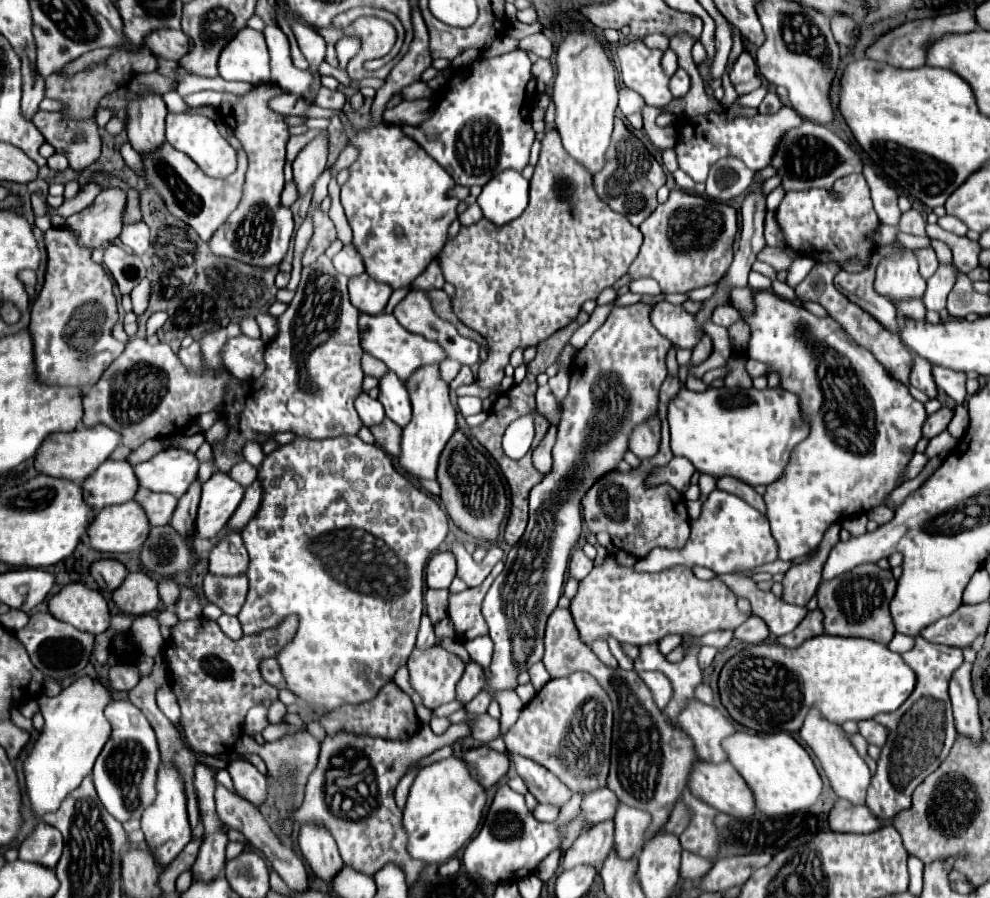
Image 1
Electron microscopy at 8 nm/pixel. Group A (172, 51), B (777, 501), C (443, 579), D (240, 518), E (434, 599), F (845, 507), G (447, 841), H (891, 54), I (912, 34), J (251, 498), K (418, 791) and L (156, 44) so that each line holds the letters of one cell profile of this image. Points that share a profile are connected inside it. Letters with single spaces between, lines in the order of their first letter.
A L
B F
C
D J
E
G K
H I

